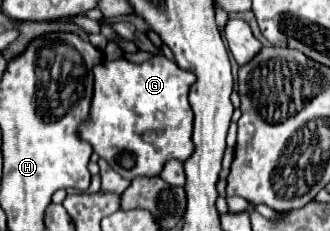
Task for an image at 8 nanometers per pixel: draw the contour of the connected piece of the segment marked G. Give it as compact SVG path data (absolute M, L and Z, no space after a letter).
M154 55L144 63L132 63L128 59L102 61L94 67L94 95L88 119L80 127L80 139L92 145L94 153L104 159L124 179L154 177L162 171L170 159L188 159L192 155L192 109L188 103L188 89L196 81L194 73L180 69L164 55Z

